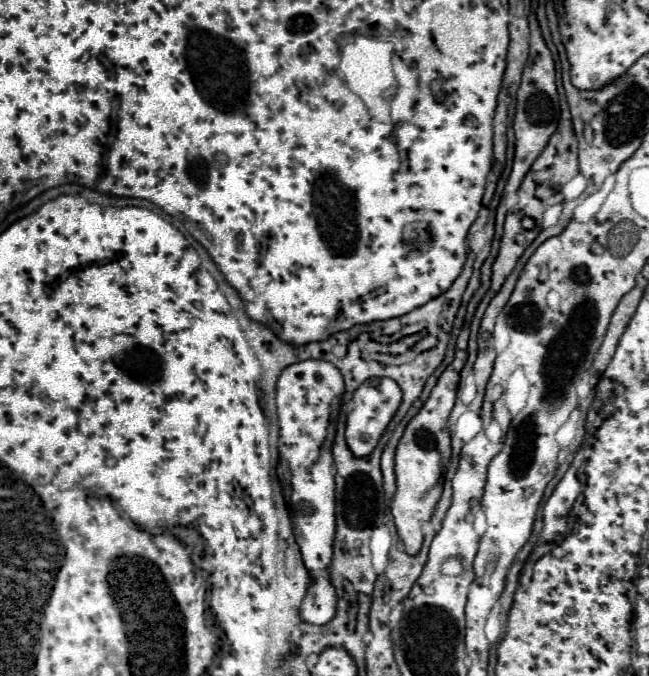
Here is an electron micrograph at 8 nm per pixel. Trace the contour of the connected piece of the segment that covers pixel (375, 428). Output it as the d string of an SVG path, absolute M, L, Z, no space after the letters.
M371 378L359 386L359 396L353 396L353 410L347 414L347 428L345 428L345 440L353 456L361 458L373 452L383 430L395 416L399 404L401 404L401 388L391 378Z

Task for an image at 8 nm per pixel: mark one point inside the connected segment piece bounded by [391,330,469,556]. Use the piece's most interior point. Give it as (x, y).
(421, 453)

